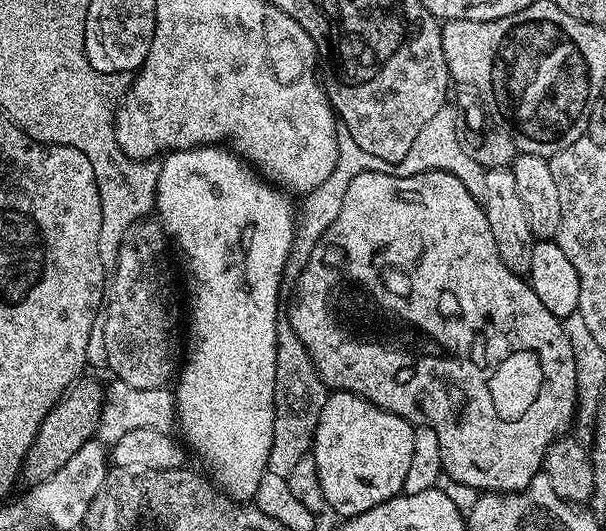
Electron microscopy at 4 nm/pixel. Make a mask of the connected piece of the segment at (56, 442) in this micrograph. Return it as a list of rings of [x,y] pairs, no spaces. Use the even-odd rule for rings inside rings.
[[[79,377],[63,393],[61,400],[57,400],[57,404],[51,409],[49,416],[45,416],[45,420],[41,420],[41,428],[37,428],[37,436],[23,461],[21,478],[22,481],[27,481],[27,484],[49,480],[49,476],[53,476],[53,472],[57,472],[57,468],[63,467],[77,453],[77,448],[81,448],[86,442],[92,441],[96,437],[103,411],[105,386],[97,379],[87,377]]]

